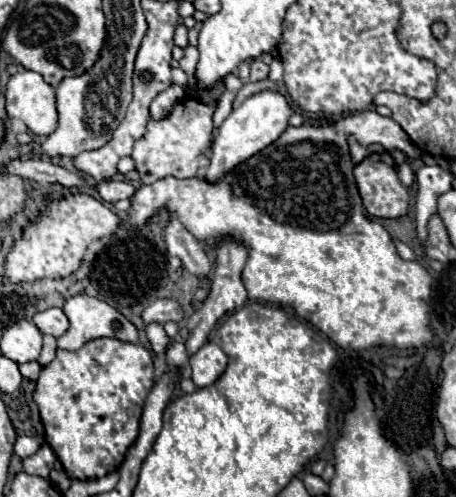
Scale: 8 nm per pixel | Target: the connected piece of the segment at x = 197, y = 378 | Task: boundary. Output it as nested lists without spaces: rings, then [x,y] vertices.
[[[208,341],[190,357],[194,385],[198,387],[212,385],[224,373],[226,365],[228,365],[228,355],[216,343]]]

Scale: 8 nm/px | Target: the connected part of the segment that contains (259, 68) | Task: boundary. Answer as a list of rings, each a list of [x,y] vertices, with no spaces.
[[[262,59],[250,61],[250,81],[262,81],[268,77],[268,65]]]

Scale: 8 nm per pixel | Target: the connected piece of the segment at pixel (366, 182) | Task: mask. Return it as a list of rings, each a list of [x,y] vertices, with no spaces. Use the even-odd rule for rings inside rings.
[[[388,151],[382,153],[370,153],[362,163],[358,163],[354,167],[354,179],[358,185],[358,193],[362,197],[362,203],[366,207],[366,211],[374,217],[404,217],[408,213],[408,201],[410,201],[410,193],[408,189],[400,183],[398,179],[398,165],[394,161],[394,157]]]

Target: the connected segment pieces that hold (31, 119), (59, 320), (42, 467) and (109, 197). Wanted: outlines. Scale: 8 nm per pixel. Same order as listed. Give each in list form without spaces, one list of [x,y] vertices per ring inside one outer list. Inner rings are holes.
[[[22,71],[10,77],[6,111],[8,117],[22,119],[34,135],[50,135],[58,127],[54,87],[34,71]]]
[[[46,309],[42,313],[36,313],[32,317],[32,323],[38,327],[40,333],[50,333],[54,337],[60,337],[68,329],[68,319],[62,309]]]
[[[42,445],[32,457],[24,459],[24,471],[30,473],[30,475],[38,475],[38,477],[44,477],[48,479],[50,477],[50,471],[54,467],[54,453],[48,445]]]
[[[110,179],[110,181],[94,183],[94,191],[100,195],[102,201],[114,205],[120,199],[130,199],[136,189],[132,185],[128,185],[126,181],[114,181],[114,179]]]

